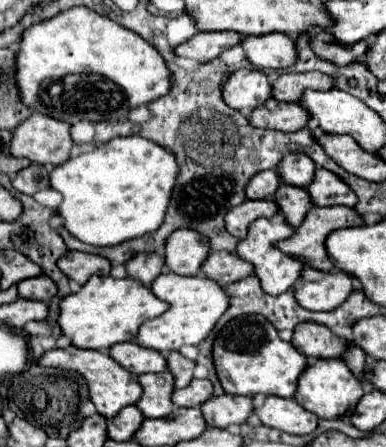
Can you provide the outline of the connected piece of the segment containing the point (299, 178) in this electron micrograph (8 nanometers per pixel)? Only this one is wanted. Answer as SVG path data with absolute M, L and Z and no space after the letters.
M286 154L276 168L284 184L298 186L298 188L306 188L312 182L314 170L316 170L316 164L312 164L312 158L304 154Z

